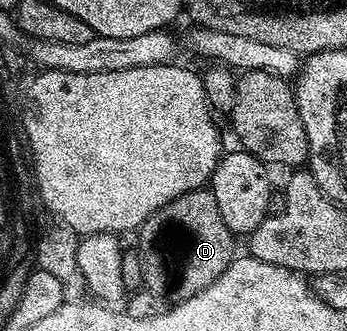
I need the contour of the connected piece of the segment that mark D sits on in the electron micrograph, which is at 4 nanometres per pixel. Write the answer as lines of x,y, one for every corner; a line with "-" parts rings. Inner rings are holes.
207,187
194,189
165,203
165,207
143,222
141,233
151,237
152,245
148,253
142,254
143,284
151,287
164,281
167,284
165,297
171,303
187,301
193,295
205,291
205,287
209,287
230,267
237,253
236,234
225,227
225,219
221,219
221,211
217,211
217,199
213,199
-
167,257
171,257
171,273
162,277
167,269

